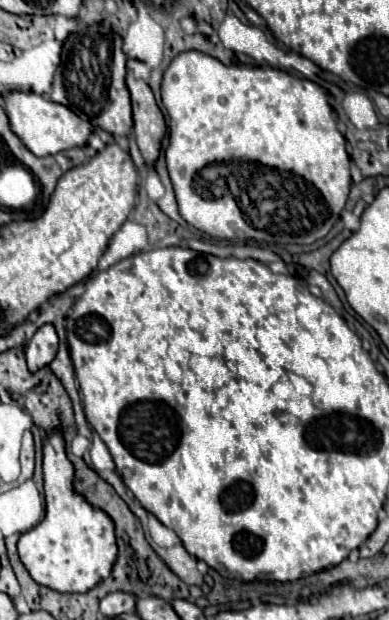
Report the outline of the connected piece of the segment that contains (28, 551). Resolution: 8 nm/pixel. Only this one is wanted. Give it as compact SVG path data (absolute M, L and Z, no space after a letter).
M53 428L43 444L43 480L47 514L45 520L31 532L25 532L19 542L19 558L31 578L57 592L87 592L97 582L109 576L117 558L113 522L105 512L91 508L73 490L73 464L65 454L61 428Z

